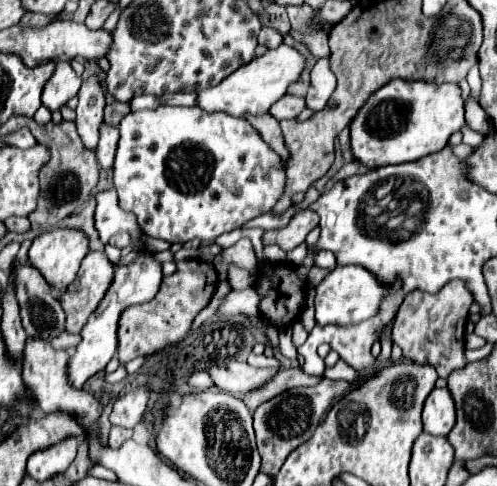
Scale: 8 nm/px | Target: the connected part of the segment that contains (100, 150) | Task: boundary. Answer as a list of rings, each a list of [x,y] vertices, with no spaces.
[[[103,125],[101,127],[101,139],[97,147],[97,161],[101,169],[111,169],[113,167],[113,157],[117,151],[117,141],[119,141],[119,131],[117,127]]]

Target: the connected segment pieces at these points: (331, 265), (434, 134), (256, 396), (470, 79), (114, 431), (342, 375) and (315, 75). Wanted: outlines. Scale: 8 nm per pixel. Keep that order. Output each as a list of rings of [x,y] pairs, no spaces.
[[[317,251],[314,255],[315,265],[319,267],[327,267],[327,269],[334,269],[337,266],[335,255],[331,251]]]
[[[391,79],[371,95],[371,99],[353,119],[353,155],[369,169],[417,161],[447,145],[449,137],[463,127],[463,113],[463,97],[457,83],[437,85],[431,81]]]
[[[279,369],[275,373],[273,379],[269,379],[265,385],[261,385],[255,391],[249,391],[247,395],[243,395],[243,403],[253,411],[255,407],[259,407],[261,403],[273,399],[275,395],[291,389],[291,387],[311,387],[317,381],[321,381],[321,377],[309,377],[305,375],[301,369]]]
[[[478,63],[477,65],[474,65],[470,71],[468,72],[467,78],[466,78],[470,89],[471,89],[471,95],[473,98],[479,102],[479,93],[481,90],[481,78],[479,75],[479,68]]]
[[[111,427],[111,433],[109,433],[109,439],[107,439],[107,445],[111,445],[111,449],[117,449],[123,441],[131,439],[133,431],[131,429],[123,429],[123,427]]]
[[[339,359],[337,365],[325,369],[323,377],[327,377],[327,379],[345,379],[345,381],[355,381],[355,379],[357,379],[357,373],[355,373],[355,369],[349,367],[343,359]]]
[[[329,57],[319,59],[311,69],[311,87],[307,91],[307,107],[321,111],[327,105],[327,99],[335,91],[335,75],[329,69]]]

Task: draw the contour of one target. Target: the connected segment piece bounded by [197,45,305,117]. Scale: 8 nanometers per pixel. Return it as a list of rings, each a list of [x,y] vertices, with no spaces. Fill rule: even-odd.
[[[279,45],[277,49],[269,49],[263,57],[255,57],[251,63],[239,67],[215,87],[199,91],[197,107],[203,107],[205,111],[225,111],[233,117],[267,115],[269,107],[287,93],[287,87],[291,83],[299,79],[303,65],[305,65],[305,57],[299,51],[287,45]]]

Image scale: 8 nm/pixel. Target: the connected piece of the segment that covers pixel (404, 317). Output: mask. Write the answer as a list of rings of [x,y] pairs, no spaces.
[[[449,281],[439,293],[419,293],[407,295],[399,313],[393,321],[391,339],[401,347],[403,357],[417,363],[431,363],[439,377],[449,377],[459,367],[467,365],[465,359],[465,323],[471,307],[471,293],[463,281]]]

